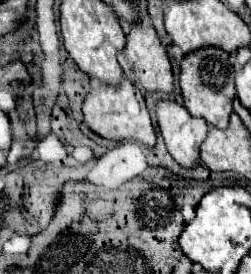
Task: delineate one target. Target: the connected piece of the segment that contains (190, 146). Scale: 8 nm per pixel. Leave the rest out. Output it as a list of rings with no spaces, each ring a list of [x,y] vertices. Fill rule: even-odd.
[[[169,99],[157,103],[155,115],[171,157],[183,167],[199,163],[199,145],[207,137],[209,129],[207,121],[203,117],[193,117],[183,105]]]

